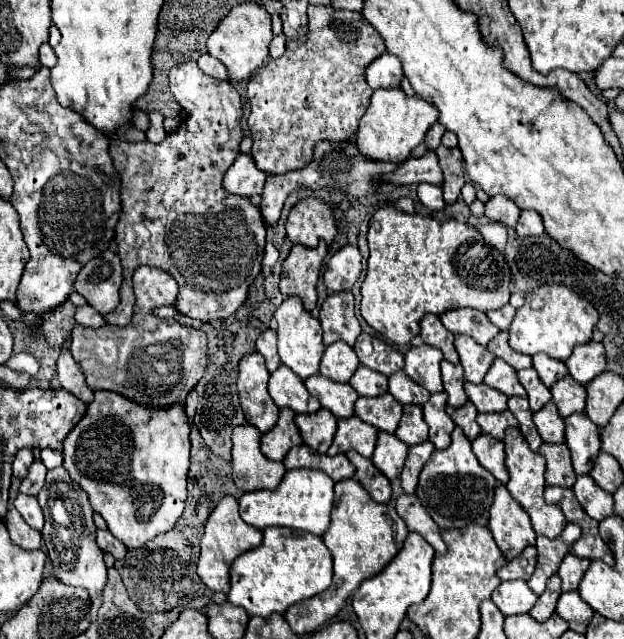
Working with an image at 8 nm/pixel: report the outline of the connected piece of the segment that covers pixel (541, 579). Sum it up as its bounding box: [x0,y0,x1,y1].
[528,523,582,595]

